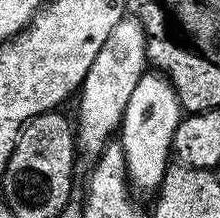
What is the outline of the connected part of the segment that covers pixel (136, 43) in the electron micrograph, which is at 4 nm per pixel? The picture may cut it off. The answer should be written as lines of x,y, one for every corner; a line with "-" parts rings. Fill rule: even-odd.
124,16
123,20
117,23
117,27
109,31
101,51
97,51
97,59
93,59
93,67
89,67
77,93
79,121
77,117
75,144
80,154
98,155
107,148
122,126
125,107
129,103
129,95
133,95
133,87
141,83
143,74
148,72
148,69
147,36
134,16

